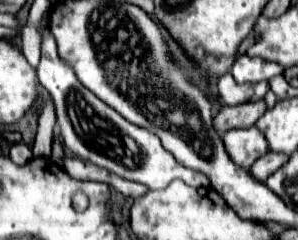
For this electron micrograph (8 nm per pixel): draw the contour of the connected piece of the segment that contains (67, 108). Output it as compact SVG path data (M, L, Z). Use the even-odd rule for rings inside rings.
M45 31L41 39L41 61L37 65L37 79L53 97L63 145L71 149L77 157L91 161L123 179L141 183L147 189L165 189L173 179L181 179L191 187L209 185L209 179L203 173L177 163L177 159L161 145L155 133L129 123L115 109L111 109L107 103L101 103L89 89L85 89L77 81L69 65L61 61L55 39L49 31Z

